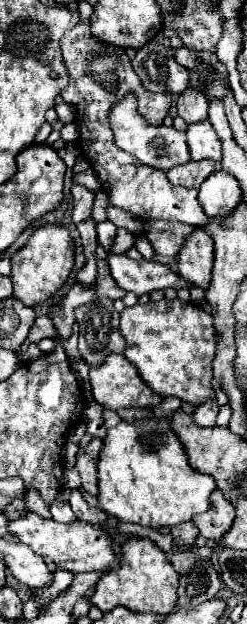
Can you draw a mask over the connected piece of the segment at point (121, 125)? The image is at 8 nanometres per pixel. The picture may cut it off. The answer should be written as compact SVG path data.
M134 93L124 95L124 99L120 103L112 105L110 127L112 127L112 133L114 133L114 143L120 149L124 149L126 153L130 153L132 157L136 157L138 161L142 161L144 165L148 165L148 167L168 171L172 167L178 167L178 165L184 165L184 163L190 161L188 143L184 143L186 131L178 131L176 127L148 123L138 113L138 105L136 105L136 95Z

